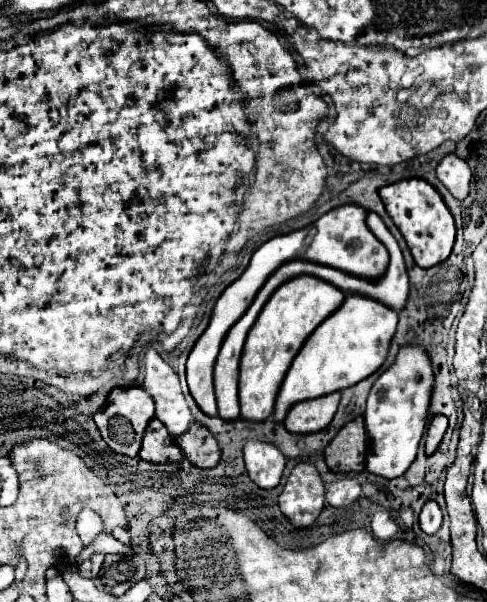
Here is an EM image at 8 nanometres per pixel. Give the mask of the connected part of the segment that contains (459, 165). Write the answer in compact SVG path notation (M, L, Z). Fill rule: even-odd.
M447 154L439 166L437 166L437 178L443 182L443 186L451 192L453 198L465 200L469 194L469 182L471 182L471 170L465 160L461 160L455 154Z

